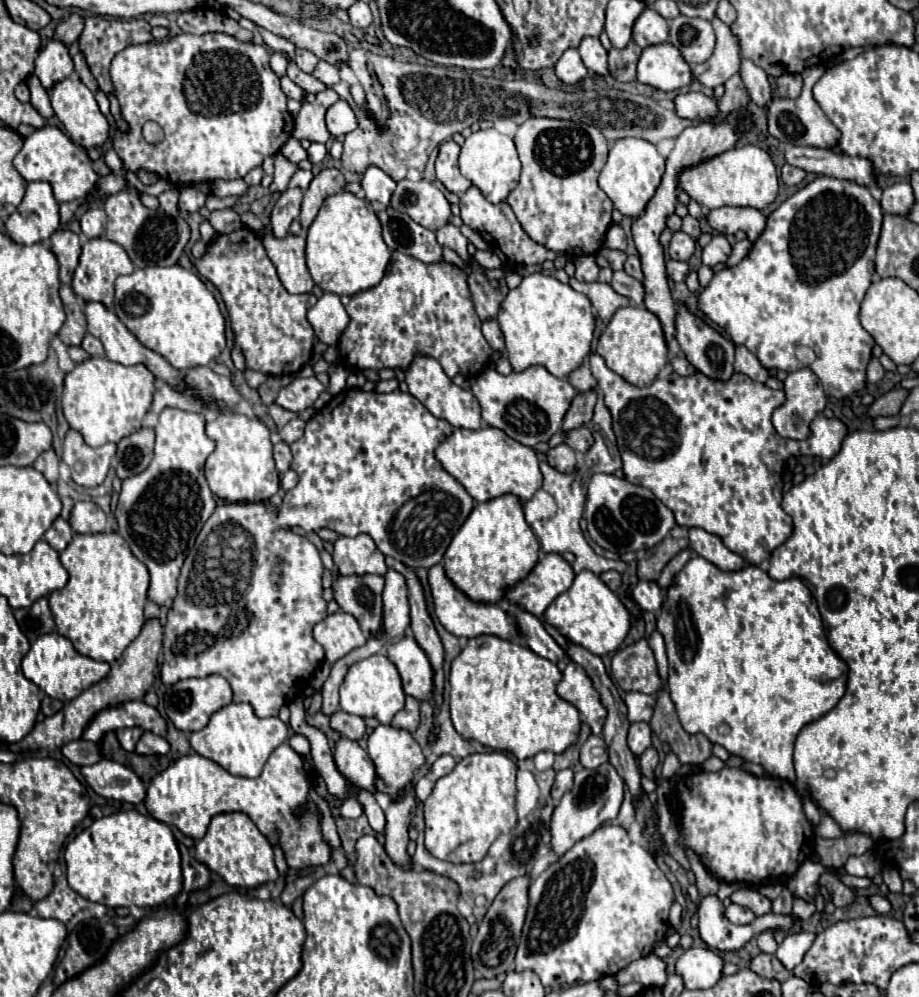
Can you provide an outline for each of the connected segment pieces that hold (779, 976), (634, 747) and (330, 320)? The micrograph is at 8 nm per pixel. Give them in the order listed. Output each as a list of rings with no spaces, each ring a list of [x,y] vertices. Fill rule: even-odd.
[[[761,953],[751,961],[751,971],[757,973],[763,979],[777,979],[777,981],[785,981],[791,973],[781,965],[781,961],[775,955],[767,955]]]
[[[631,723],[627,741],[629,741],[629,749],[633,751],[633,755],[639,757],[643,751],[651,747],[651,727],[647,723]]]
[[[325,293],[309,311],[307,319],[317,335],[319,341],[327,345],[335,345],[339,341],[339,335],[349,325],[349,315],[335,293]]]

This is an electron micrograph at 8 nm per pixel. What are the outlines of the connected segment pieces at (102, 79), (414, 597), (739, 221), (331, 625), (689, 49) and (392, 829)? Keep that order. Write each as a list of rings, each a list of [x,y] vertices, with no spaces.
[[[87,17],[85,19],[85,29],[79,37],[79,47],[81,47],[81,51],[87,59],[87,65],[103,93],[113,93],[113,85],[111,85],[111,77],[109,77],[109,65],[111,65],[113,57],[129,45],[149,43],[153,39],[149,31],[151,31],[151,25],[145,19],[131,19],[131,21],[105,19],[105,17]]]
[[[387,559],[387,567],[399,571],[407,579],[407,589],[409,589],[409,605],[411,605],[411,631],[415,635],[415,641],[419,647],[427,653],[433,671],[435,671],[435,701],[437,705],[441,703],[441,691],[443,691],[443,645],[441,639],[435,631],[433,619],[427,611],[425,603],[425,591],[421,585],[421,579],[417,577],[415,571],[411,571],[407,565],[399,563],[397,559]]]
[[[719,207],[709,211],[707,223],[723,235],[733,235],[743,229],[753,243],[765,227],[765,215],[751,207]]]
[[[337,611],[323,619],[323,623],[317,623],[313,629],[313,637],[325,649],[327,665],[333,665],[353,649],[367,643],[367,637],[359,629],[355,617],[343,611]]]
[[[679,15],[671,19],[669,23],[669,41],[675,45],[681,53],[681,57],[689,63],[703,63],[713,55],[715,49],[715,33],[709,21],[705,19],[691,19],[685,15]]]
[[[411,787],[403,793],[403,799],[399,799],[399,803],[391,803],[385,809],[385,817],[387,817],[385,851],[391,857],[391,861],[405,871],[411,869],[411,855],[407,853],[407,845],[409,845],[407,827],[413,819],[413,813],[415,813],[415,799]]]

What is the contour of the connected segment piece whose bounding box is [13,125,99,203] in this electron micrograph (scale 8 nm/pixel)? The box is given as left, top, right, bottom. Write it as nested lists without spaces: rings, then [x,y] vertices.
[[[45,125],[41,129],[35,129],[29,137],[25,137],[25,143],[21,151],[15,155],[13,165],[27,183],[31,181],[51,183],[59,203],[83,197],[99,179],[91,167],[89,155],[81,147],[73,145],[73,141],[55,125]]]

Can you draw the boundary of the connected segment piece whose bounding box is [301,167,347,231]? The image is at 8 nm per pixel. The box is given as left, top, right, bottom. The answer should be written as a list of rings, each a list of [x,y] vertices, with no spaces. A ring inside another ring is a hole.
[[[323,169],[319,175],[315,175],[315,179],[311,181],[309,189],[305,191],[305,197],[303,197],[303,205],[301,205],[301,227],[307,231],[309,225],[313,223],[319,207],[323,205],[325,197],[333,195],[333,193],[339,193],[343,191],[345,187],[345,179],[341,175],[339,169]]]

